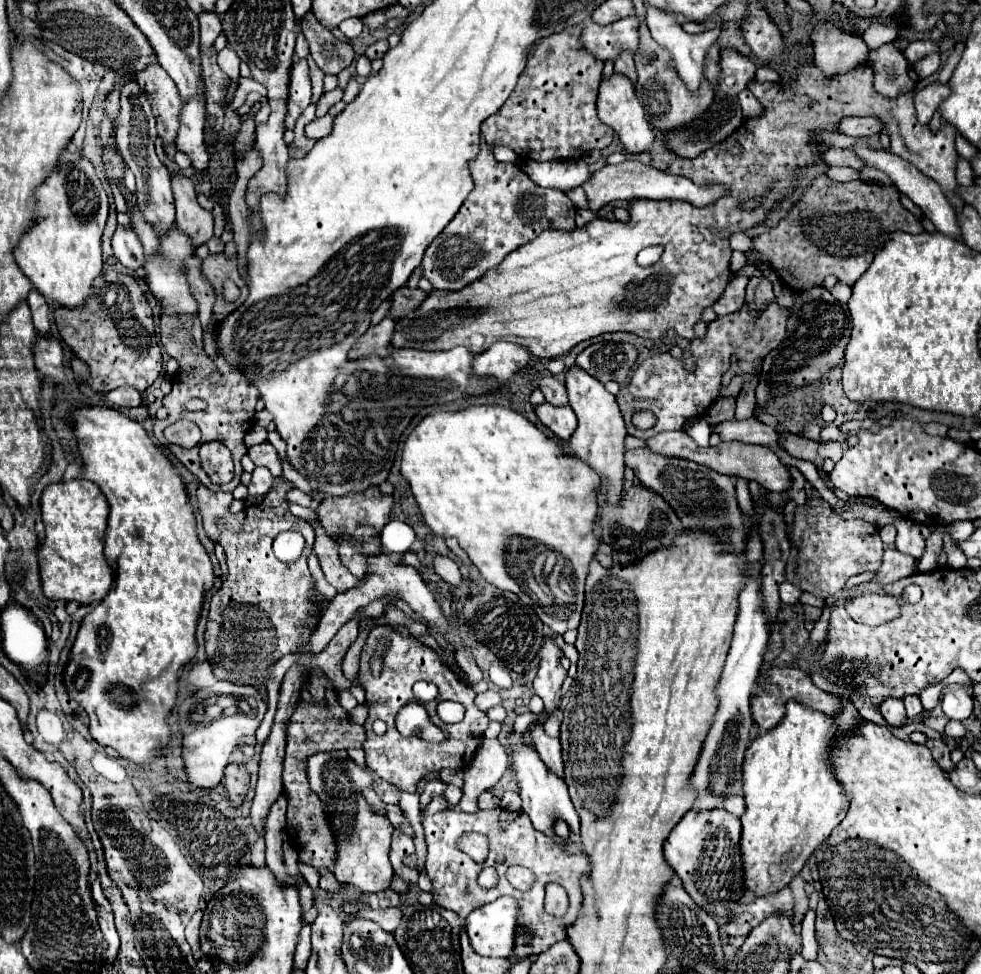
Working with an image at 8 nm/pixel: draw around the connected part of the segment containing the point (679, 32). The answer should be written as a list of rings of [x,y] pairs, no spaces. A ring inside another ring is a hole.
[[[646,5],[646,9],[648,9],[646,23],[648,23],[648,27],[650,27],[652,39],[672,55],[676,73],[678,73],[678,77],[686,83],[688,91],[690,91],[690,93],[698,93],[698,91],[700,91],[700,83],[704,81],[704,67],[706,67],[708,49],[714,45],[714,41],[718,39],[720,31],[722,31],[724,27],[714,27],[714,29],[704,31],[704,33],[690,35],[690,33],[686,33],[686,31],[680,27],[678,19],[674,19],[670,13],[666,13],[666,11],[658,9],[658,7],[652,7],[652,5]]]

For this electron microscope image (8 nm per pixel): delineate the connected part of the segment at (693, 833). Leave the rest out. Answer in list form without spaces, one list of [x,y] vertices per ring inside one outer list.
[[[716,807],[712,811],[688,811],[678,825],[672,829],[664,843],[664,857],[668,865],[676,871],[676,875],[682,879],[682,885],[686,893],[712,917],[718,919],[718,923],[730,921],[734,915],[742,913],[742,897],[746,893],[744,887],[744,867],[742,867],[742,853],[740,853],[740,835],[742,825],[740,819],[728,813],[722,807]]]

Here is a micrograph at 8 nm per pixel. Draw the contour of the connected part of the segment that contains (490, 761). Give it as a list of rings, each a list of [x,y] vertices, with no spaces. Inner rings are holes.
[[[484,739],[472,763],[464,769],[464,795],[458,803],[460,809],[476,811],[480,793],[494,787],[500,781],[500,777],[508,771],[508,767],[510,755],[506,753],[504,745],[498,739]]]

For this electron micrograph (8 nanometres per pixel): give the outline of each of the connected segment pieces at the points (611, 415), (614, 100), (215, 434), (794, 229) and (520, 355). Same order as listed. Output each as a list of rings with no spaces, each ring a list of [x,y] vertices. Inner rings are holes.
[[[572,367],[566,373],[566,389],[570,407],[574,409],[578,417],[578,427],[574,435],[568,441],[570,455],[592,467],[600,477],[598,487],[598,507],[620,507],[622,499],[622,483],[624,483],[624,437],[626,437],[626,425],[624,417],[620,413],[620,407],[616,403],[616,397],[604,389],[604,385],[596,379],[592,379],[586,371],[580,371],[580,367]]]
[[[612,75],[608,79],[604,79],[600,83],[600,91],[598,91],[598,117],[602,123],[606,123],[608,127],[612,127],[618,137],[620,143],[624,145],[624,149],[628,153],[646,153],[652,145],[654,145],[654,133],[646,121],[644,109],[634,93],[632,83],[628,83],[628,79],[624,79],[624,75]]]
[[[159,304],[160,307],[160,335],[161,343],[166,349],[166,353],[170,357],[176,357],[180,361],[180,369],[172,379],[172,391],[164,397],[166,409],[168,409],[168,417],[164,421],[164,425],[170,425],[178,419],[188,419],[194,421],[200,431],[202,431],[202,441],[220,441],[224,443],[234,457],[234,479],[228,485],[204,485],[208,489],[212,489],[215,493],[218,491],[233,492],[234,487],[240,483],[240,475],[242,475],[242,465],[240,459],[248,453],[248,449],[244,447],[244,433],[254,425],[254,407],[258,401],[258,391],[256,387],[252,387],[252,383],[248,383],[238,371],[232,371],[232,367],[228,367],[228,363],[218,357],[218,361],[212,361],[202,349],[194,347],[194,349],[186,349],[187,337],[186,333],[182,333],[178,329],[178,321],[174,321],[170,317],[170,313]],[[190,399],[202,399],[206,403],[206,409],[202,411],[188,411],[186,403]]]
[[[818,175],[776,227],[752,237],[752,249],[746,251],[746,257],[750,263],[770,265],[780,281],[796,293],[822,285],[828,275],[852,287],[894,231],[924,231],[920,219],[902,207],[900,193],[894,185],[866,183],[860,179],[840,183]]]
[[[496,341],[488,351],[474,355],[474,375],[494,375],[504,387],[516,371],[530,363],[530,357],[530,351],[518,343]]]

